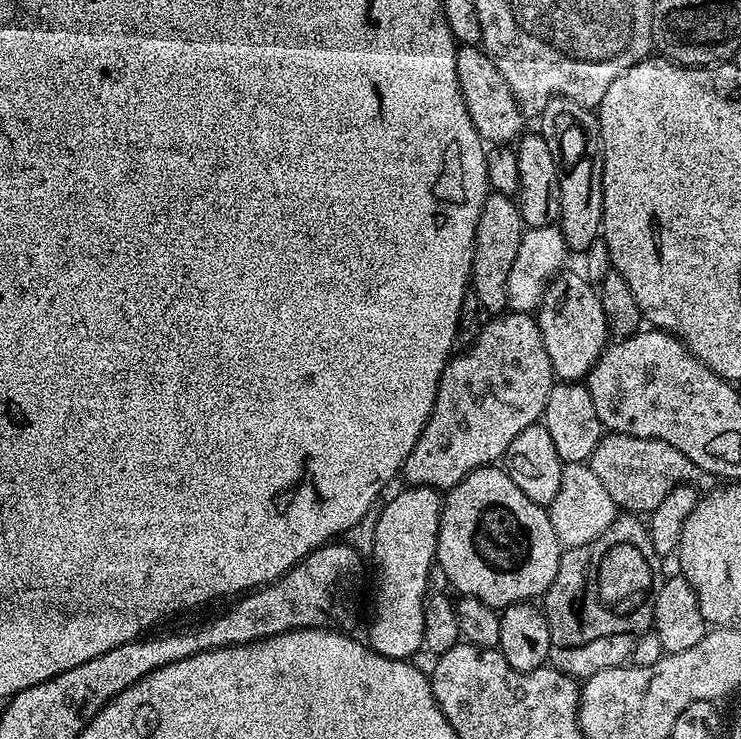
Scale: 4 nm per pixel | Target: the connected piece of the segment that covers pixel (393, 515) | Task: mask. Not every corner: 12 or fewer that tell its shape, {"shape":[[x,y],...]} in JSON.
{"shape":[[408,486],[372,528],[367,643],[424,647],[442,496]]}

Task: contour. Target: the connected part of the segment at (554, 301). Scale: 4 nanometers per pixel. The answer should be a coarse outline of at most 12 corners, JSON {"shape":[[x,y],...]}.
{"shape":[[579,271],[549,282],[534,319],[560,382],[583,381],[610,343]]}

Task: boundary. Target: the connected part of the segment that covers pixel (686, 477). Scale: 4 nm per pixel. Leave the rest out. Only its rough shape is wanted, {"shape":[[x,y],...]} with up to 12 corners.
{"shape":[[601,435],[590,466],[617,509],[651,514],[714,480],[670,442]]}

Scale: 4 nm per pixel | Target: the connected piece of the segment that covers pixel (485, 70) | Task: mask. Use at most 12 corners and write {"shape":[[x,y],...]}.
{"shape":[[457,47],[470,122],[492,146],[511,145],[526,117],[498,66]]}

